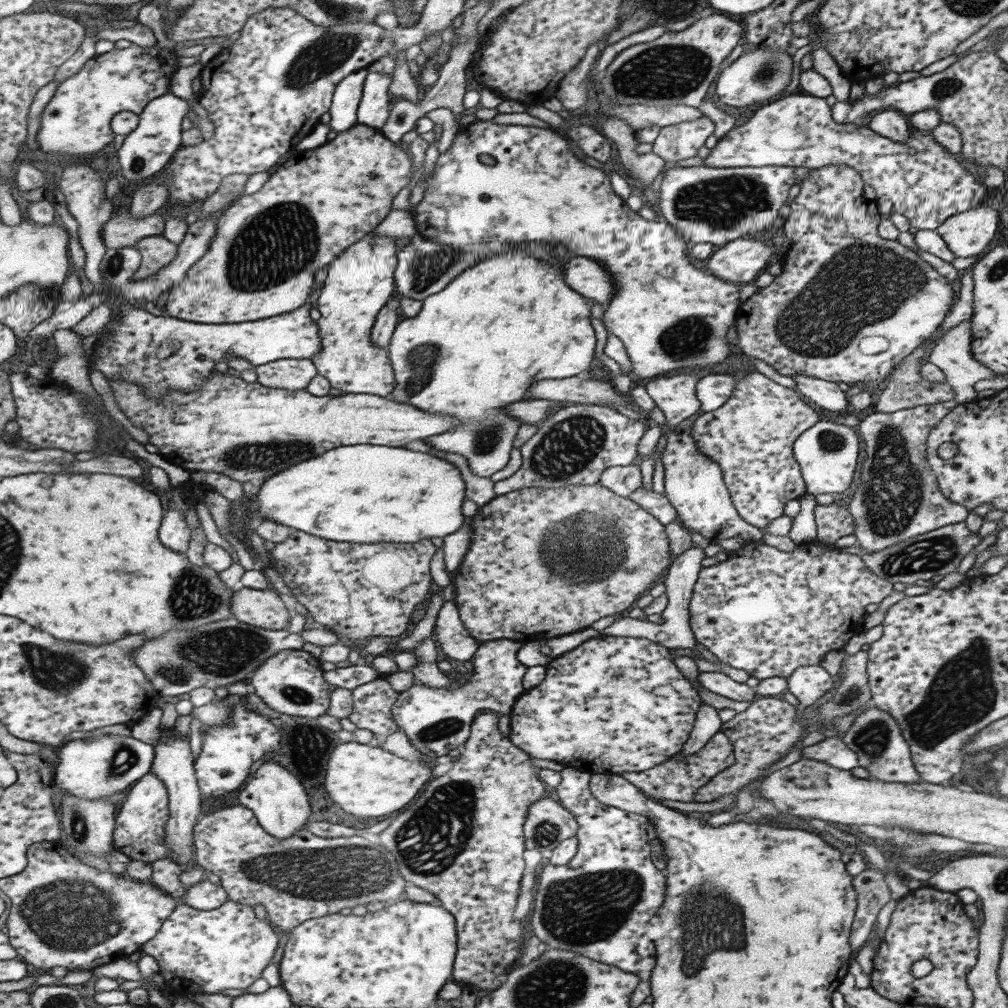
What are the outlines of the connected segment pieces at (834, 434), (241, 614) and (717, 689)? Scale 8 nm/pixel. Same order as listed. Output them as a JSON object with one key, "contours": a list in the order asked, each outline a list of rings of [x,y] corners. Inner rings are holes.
{"contours":[[[[817,421],[793,441],[792,455],[800,468],[807,495],[836,496],[851,484],[859,458],[859,440],[851,427],[831,421]]],[[[243,587],[233,588],[230,598],[231,616],[239,622],[265,630],[286,629],[287,610],[278,594]]],[[[699,672],[697,677],[705,690],[729,698],[729,700],[750,701],[755,696],[754,688],[745,685],[744,682],[734,681],[720,672]]]]}

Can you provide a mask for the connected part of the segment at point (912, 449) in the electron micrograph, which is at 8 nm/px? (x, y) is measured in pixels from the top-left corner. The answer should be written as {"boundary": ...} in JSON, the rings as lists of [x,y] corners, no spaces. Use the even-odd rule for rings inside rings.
{"boundary":[[[954,399],[931,405],[919,405],[901,409],[895,412],[870,413],[859,421],[857,432],[859,438],[865,442],[865,457],[861,464],[859,483],[849,504],[847,511],[853,519],[853,536],[856,545],[862,552],[881,551],[893,544],[903,542],[913,536],[924,534],[930,530],[963,521],[968,514],[964,507],[949,502],[939,488],[935,476],[926,461],[926,440],[929,431],[956,405]]]}

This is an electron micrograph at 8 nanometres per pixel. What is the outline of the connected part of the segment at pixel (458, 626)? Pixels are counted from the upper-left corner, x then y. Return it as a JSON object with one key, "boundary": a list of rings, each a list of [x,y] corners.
{"boundary":[[[443,602],[434,628],[439,648],[446,656],[453,660],[469,660],[475,656],[478,642],[467,634],[454,602]]]}

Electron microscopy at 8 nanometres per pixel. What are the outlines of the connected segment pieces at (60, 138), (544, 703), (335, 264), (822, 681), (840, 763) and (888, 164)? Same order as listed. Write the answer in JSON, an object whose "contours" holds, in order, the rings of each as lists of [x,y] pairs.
{"contours":[[[[157,43],[145,47],[132,44],[125,49],[113,47],[108,52],[89,58],[81,66],[79,72],[75,72],[73,76],[69,76],[58,84],[49,102],[41,111],[39,128],[35,134],[36,148],[34,151],[41,150],[49,152],[49,154],[57,154],[58,152],[59,156],[65,156],[65,158],[67,156],[81,158],[81,156],[89,156],[93,152],[101,150],[103,146],[114,140],[109,123],[111,117],[121,111],[138,115],[150,100],[169,93],[169,80],[177,68],[177,57],[174,49],[159,48]]],[[[599,636],[599,638],[591,638],[583,644],[579,644],[575,650],[565,652],[563,656],[549,660],[547,668],[544,670],[543,680],[526,690],[523,694],[516,697],[512,704],[509,716],[509,732],[508,739],[513,743],[513,746],[524,751],[525,754],[533,758],[541,758],[541,760],[553,760],[553,762],[561,763],[565,767],[575,769],[581,772],[589,773],[624,773],[624,772],[641,772],[651,768],[652,766],[661,764],[665,759],[673,757],[680,753],[682,745],[688,739],[691,732],[695,713],[702,703],[699,700],[697,691],[691,687],[691,684],[681,673],[679,669],[673,665],[675,659],[669,655],[669,649],[655,642],[651,642],[646,638],[633,638],[627,636]]],[[[367,233],[327,264],[327,277],[315,304],[320,314],[316,325],[321,350],[312,356],[311,362],[317,375],[326,378],[329,386],[341,393],[387,398],[395,386],[386,348],[373,346],[369,338],[376,314],[393,292],[395,263],[394,240],[381,235],[372,237],[371,233]]],[[[818,664],[798,666],[793,670],[786,678],[786,688],[799,702],[795,707],[797,716],[801,717],[805,707],[819,700],[832,683],[833,677]]],[[[825,737],[811,746],[801,747],[801,758],[824,762],[839,770],[850,771],[856,767],[856,754],[838,737]]],[[[786,94],[751,110],[745,123],[737,128],[733,126],[717,140],[713,148],[706,150],[701,156],[704,167],[722,169],[743,166],[803,166],[813,169],[831,164],[848,166],[857,172],[863,183],[873,188],[876,199],[889,200],[892,204],[891,212],[902,214],[910,226],[919,230],[934,230],[946,218],[980,206],[986,194],[986,187],[975,183],[975,178],[961,166],[957,155],[937,144],[929,131],[921,132],[910,128],[909,140],[904,145],[897,144],[871,132],[865,123],[837,124],[830,117],[830,107],[825,103],[825,99],[809,94]]]]}

